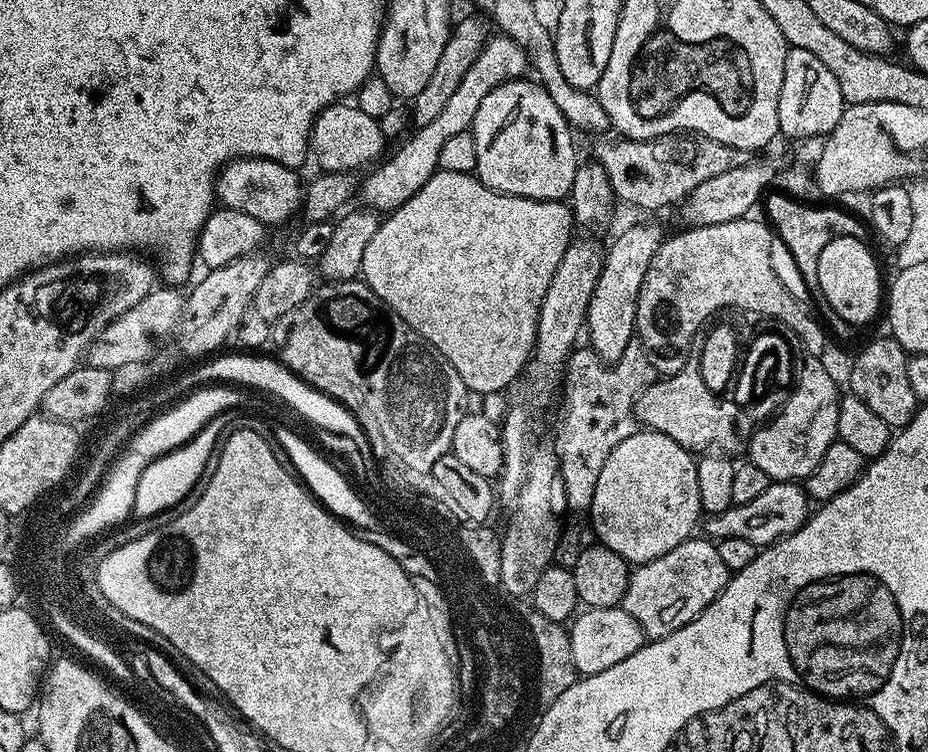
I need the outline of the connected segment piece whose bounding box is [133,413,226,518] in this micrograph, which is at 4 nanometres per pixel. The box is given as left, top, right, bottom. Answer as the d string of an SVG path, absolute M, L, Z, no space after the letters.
M223 413L216 415L208 420L206 426L186 446L182 446L166 456L159 455L153 459L150 466L142 472L142 478L139 479L139 484L133 492L133 515L136 518L152 518L166 510L171 511L192 494L199 485L198 480L203 479L206 469L213 459L214 451L218 446L216 442L219 438L221 441L222 433L225 431L224 419L226 418Z

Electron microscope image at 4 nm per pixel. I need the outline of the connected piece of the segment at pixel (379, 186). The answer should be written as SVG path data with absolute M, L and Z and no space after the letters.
M503 34L493 35L486 42L482 54L474 58L470 70L466 70L466 76L459 83L458 90L454 90L453 96L446 101L446 106L438 113L438 118L434 118L434 122L429 124L419 125L415 129L416 133L413 131L392 157L389 155L383 163L371 169L373 172L368 178L366 176L361 179L359 199L364 199L361 201L367 207L387 214L414 198L414 194L418 194L418 190L422 190L422 186L426 186L426 182L438 170L438 153L442 151L442 145L453 134L462 134L471 129L474 114L478 114L478 106L482 106L482 98L486 98L490 90L507 80L521 79L529 68L528 53L521 44Z

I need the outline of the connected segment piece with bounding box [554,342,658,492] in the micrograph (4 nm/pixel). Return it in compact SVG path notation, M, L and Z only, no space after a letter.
M633 342L626 346L626 350L622 353L622 358L618 358L618 362L613 364L605 364L604 361L598 358L598 354L590 346L580 346L573 351L572 355L568 357L568 363L566 365L566 386L568 382L568 389L563 389L562 400L564 396L564 417L560 420L560 430L556 434L556 444L554 443L554 451L556 456L560 459L560 473L562 474L562 482L564 484L588 484L590 492L594 492L592 486L592 480L598 480L596 478L596 472L602 472L600 468L600 460L604 459L604 452L610 452L614 450L614 446L618 446L618 442L622 442L626 438L630 438L630 434L634 434L638 431L638 421L635 414L636 400L640 397L641 392L645 387L650 384L655 384L658 379L658 373L654 370L654 366L650 366L650 358L648 353L639 342Z

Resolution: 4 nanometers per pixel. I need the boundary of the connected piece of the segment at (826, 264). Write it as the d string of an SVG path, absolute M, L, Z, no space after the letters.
M833 236L823 248L818 258L819 295L824 296L824 304L838 314L847 324L859 326L868 324L882 308L882 288L880 292L880 268L876 256L864 245L858 236Z

